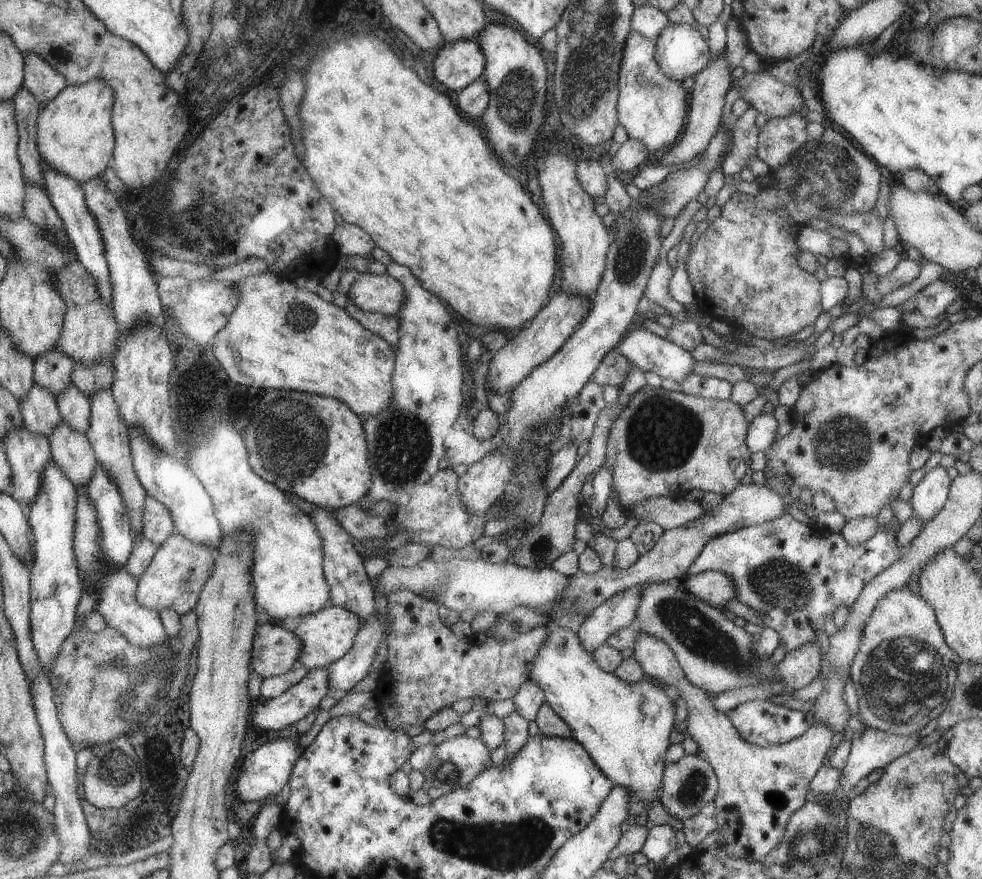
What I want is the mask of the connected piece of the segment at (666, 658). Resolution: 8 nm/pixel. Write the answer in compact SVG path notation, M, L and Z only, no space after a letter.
M638 632L632 650L632 658L641 666L643 673L684 700L687 707L685 732L697 743L698 752L713 768L718 783L717 794L712 801L715 806L713 820L718 830L717 842L712 846L714 852L762 860L779 844L791 816L806 804L805 795L810 789L810 782L822 767L821 761L827 751L832 750L834 732L825 724L814 722L802 736L787 743L770 746L749 744L739 736L739 730L729 720L729 716L715 710L714 700L709 700L711 694L693 686L685 678L674 652L665 642L645 632Z

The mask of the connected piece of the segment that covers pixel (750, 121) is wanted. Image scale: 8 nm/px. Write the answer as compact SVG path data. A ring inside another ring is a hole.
M755 108L743 112L733 126L733 140L728 154L720 162L720 171L723 176L731 176L748 168L748 160L757 156L757 140L759 129L755 126Z

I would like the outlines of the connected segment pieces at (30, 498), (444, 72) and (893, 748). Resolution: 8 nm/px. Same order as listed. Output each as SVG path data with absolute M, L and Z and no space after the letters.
M23 426L23 428L13 430L5 438L4 447L13 473L13 483L9 492L19 504L28 509L37 502L37 496L41 494L43 486L43 474L47 472L45 468L49 468L51 462L54 461L50 438L41 436L41 434L33 434L33 432L27 430L26 426Z
M457 40L436 50L433 76L448 89L461 91L483 74L486 58L474 40Z
M865 727L863 732L853 731L853 738L851 738L850 741L850 754L845 766L843 766L843 769L841 770L841 782L837 784L837 788L835 788L831 794L820 793L819 795L815 795L815 802L817 802L819 806L829 808L831 812L839 812L839 810L846 809L849 802L847 796L849 790L854 788L859 780L865 778L871 770L884 768L889 762L895 760L895 758L910 752L918 745L918 740L918 736L915 733L906 736L893 735L867 727Z

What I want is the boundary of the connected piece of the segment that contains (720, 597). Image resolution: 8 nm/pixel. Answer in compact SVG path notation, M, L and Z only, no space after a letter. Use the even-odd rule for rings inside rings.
M718 571L701 572L695 576L684 576L678 581L679 585L691 592L695 597L725 610L725 604L729 600L737 598L735 584L729 580L729 576Z

